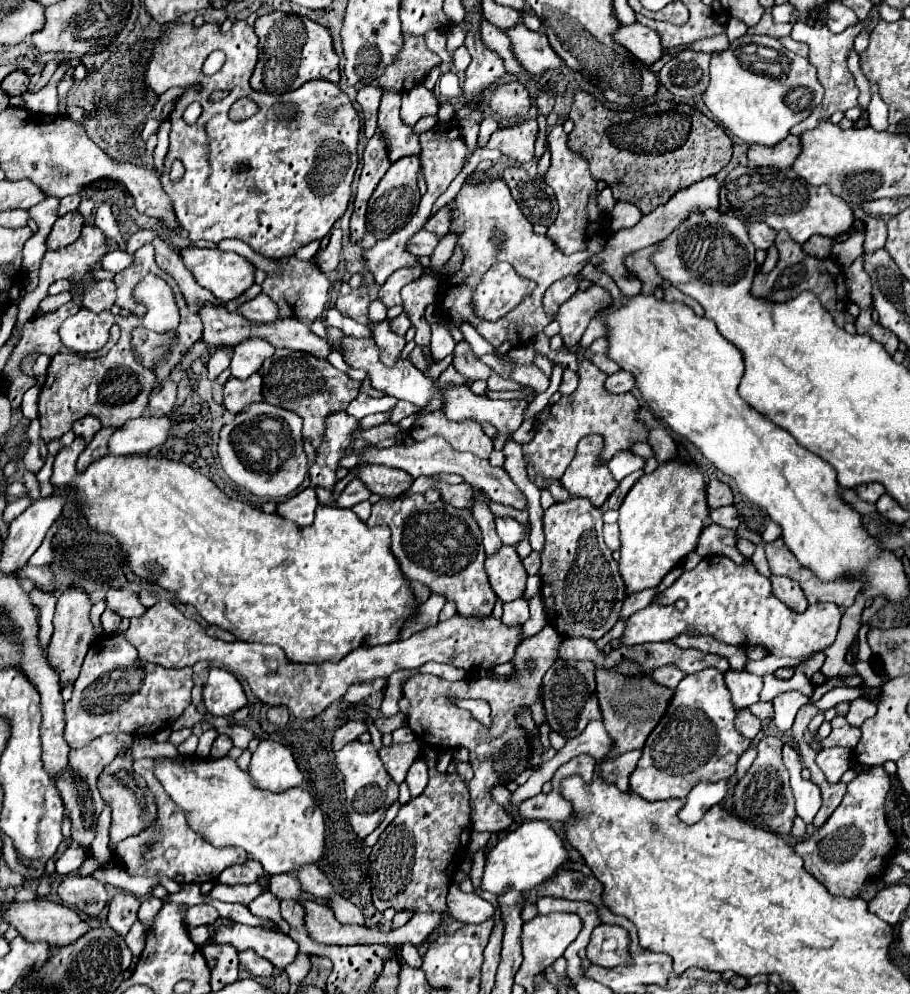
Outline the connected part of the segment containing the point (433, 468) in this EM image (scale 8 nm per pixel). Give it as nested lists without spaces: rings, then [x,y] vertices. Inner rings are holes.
[[[427,438],[421,442],[415,442],[411,446],[391,446],[385,450],[375,450],[369,446],[363,452],[365,462],[375,462],[375,464],[385,464],[393,468],[401,468],[409,472],[413,478],[419,476],[437,476],[437,474],[459,474],[465,478],[467,484],[477,486],[487,494],[489,500],[499,502],[505,506],[511,506],[517,510],[527,510],[527,498],[525,494],[515,486],[515,482],[509,478],[505,468],[495,468],[489,464],[489,460],[481,460],[469,452],[455,452],[443,438]]]

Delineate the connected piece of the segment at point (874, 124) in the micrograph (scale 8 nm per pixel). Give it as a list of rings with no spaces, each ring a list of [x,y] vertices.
[[[869,82],[871,88],[871,102],[867,106],[869,114],[869,124],[875,130],[887,130],[887,104],[879,96],[879,88],[875,82]]]

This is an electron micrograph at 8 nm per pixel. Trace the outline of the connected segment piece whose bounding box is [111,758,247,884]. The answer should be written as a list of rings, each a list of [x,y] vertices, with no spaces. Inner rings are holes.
[[[143,758],[133,762],[133,770],[137,774],[141,774],[147,780],[149,790],[155,796],[157,802],[157,820],[155,824],[151,824],[147,830],[141,832],[141,836],[129,836],[123,842],[111,846],[111,854],[113,858],[121,864],[125,864],[125,870],[129,874],[139,874],[139,876],[149,876],[153,872],[161,872],[167,878],[179,882],[179,884],[203,884],[203,882],[213,882],[217,880],[217,876],[233,864],[243,864],[247,860],[245,850],[237,850],[235,846],[227,846],[227,848],[215,848],[209,846],[209,842],[205,842],[205,838],[201,838],[189,824],[185,818],[185,810],[181,810],[171,798],[169,794],[165,794],[161,782],[157,782],[157,776],[153,774],[153,766],[157,766],[157,762],[153,758]]]

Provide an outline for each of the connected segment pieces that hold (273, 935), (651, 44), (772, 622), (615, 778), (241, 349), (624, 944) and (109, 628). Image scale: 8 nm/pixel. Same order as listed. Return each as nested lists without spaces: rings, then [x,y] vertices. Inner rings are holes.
[[[219,918],[209,926],[211,940],[219,944],[231,944],[237,950],[253,948],[259,956],[267,958],[275,968],[285,970],[299,954],[299,946],[293,938],[281,932],[269,932],[253,926],[243,926],[225,918]]]
[[[639,22],[631,26],[621,26],[615,34],[615,40],[647,66],[655,64],[665,52],[665,48],[661,46],[661,36]]]
[[[713,556],[701,560],[697,568],[683,572],[673,586],[669,586],[665,592],[653,598],[651,606],[629,616],[627,630],[625,630],[625,620],[618,620],[596,644],[603,650],[608,641],[619,638],[621,634],[623,634],[621,642],[627,646],[645,644],[645,642],[663,642],[663,640],[673,640],[677,634],[685,632],[687,628],[695,628],[699,634],[713,636],[723,644],[765,646],[765,650],[773,656],[803,658],[813,652],[825,650],[835,642],[839,620],[841,620],[841,610],[835,604],[811,604],[801,614],[789,610],[783,602],[779,602],[773,596],[769,578],[759,574],[751,560],[745,560],[745,564],[737,566],[725,556]],[[679,598],[687,600],[687,608],[683,612],[671,606]]]
[[[635,750],[635,752],[625,752],[621,756],[615,756],[607,762],[601,762],[599,776],[605,782],[617,784],[621,788],[621,792],[629,792],[629,780],[627,778],[629,778],[629,774],[639,758],[641,758],[641,750]]]
[[[247,338],[245,342],[239,342],[233,346],[233,360],[231,360],[231,376],[245,380],[253,372],[257,372],[265,358],[269,358],[275,352],[275,348],[265,342],[263,338]]]
[[[599,924],[587,946],[587,958],[591,964],[613,968],[621,964],[629,964],[629,936],[621,926]]]
[[[106,608],[104,613],[101,615],[101,623],[103,630],[107,633],[112,632],[116,630],[121,622],[122,618],[110,610],[109,608]]]

